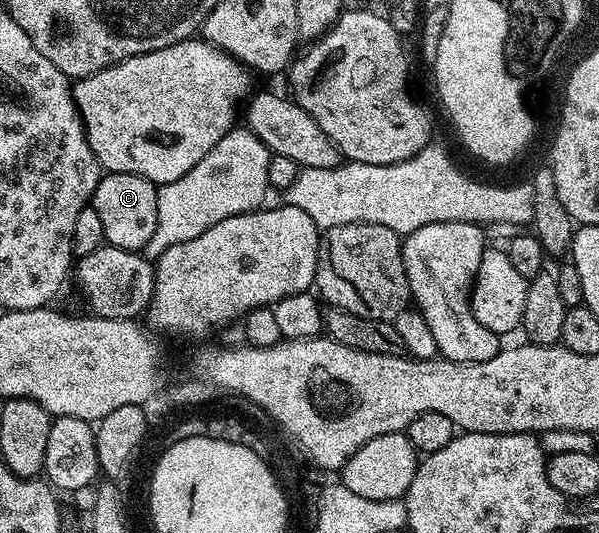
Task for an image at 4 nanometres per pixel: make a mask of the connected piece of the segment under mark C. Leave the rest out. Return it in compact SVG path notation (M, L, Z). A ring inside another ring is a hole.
M106 172L102 176L93 192L91 208L99 214L99 220L103 222L103 235L108 244L120 249L144 250L159 219L157 191L158 186L143 179L143 175Z

